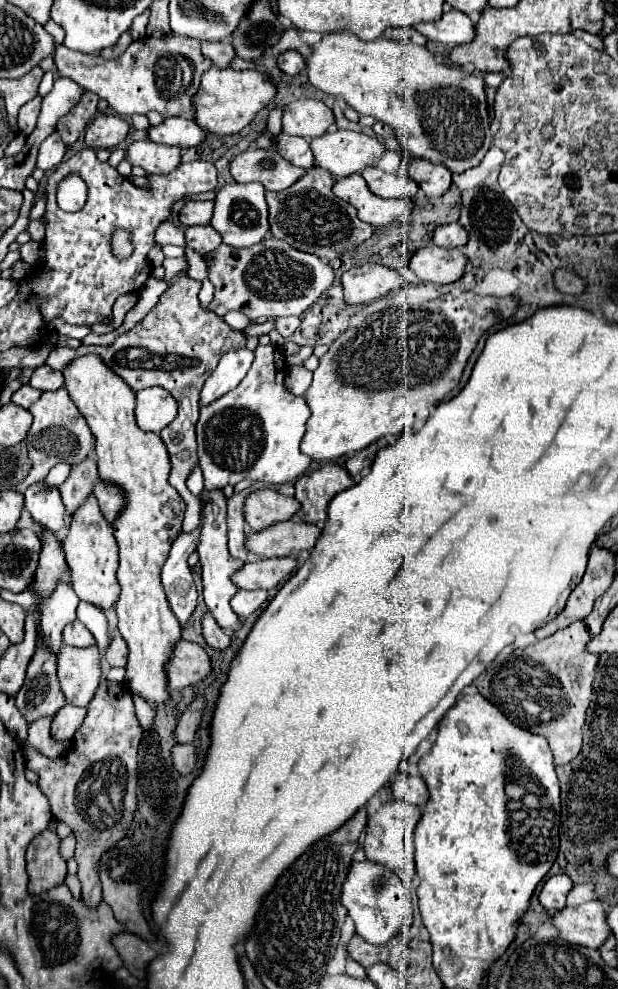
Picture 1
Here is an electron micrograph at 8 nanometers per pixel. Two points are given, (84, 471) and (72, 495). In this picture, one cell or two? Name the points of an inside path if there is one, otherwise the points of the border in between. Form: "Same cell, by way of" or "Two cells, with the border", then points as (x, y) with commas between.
Same cell, by way of (68, 487)

